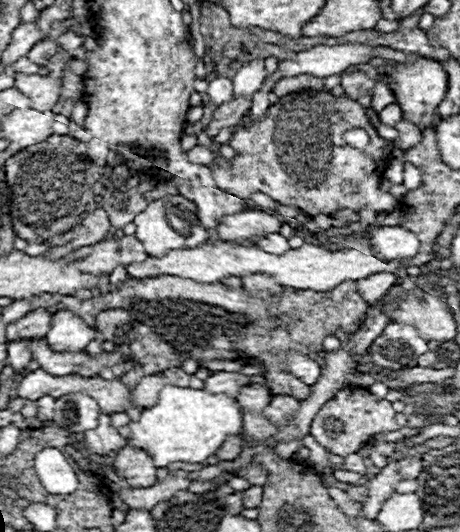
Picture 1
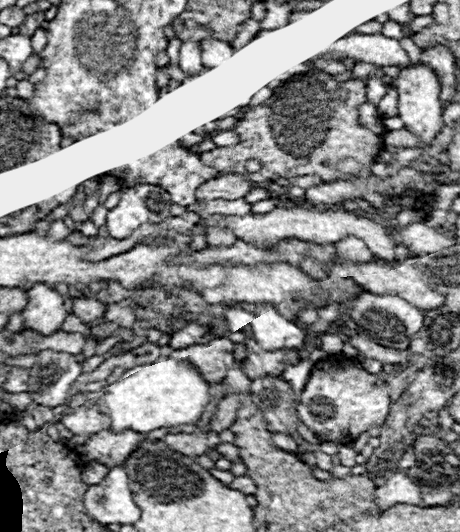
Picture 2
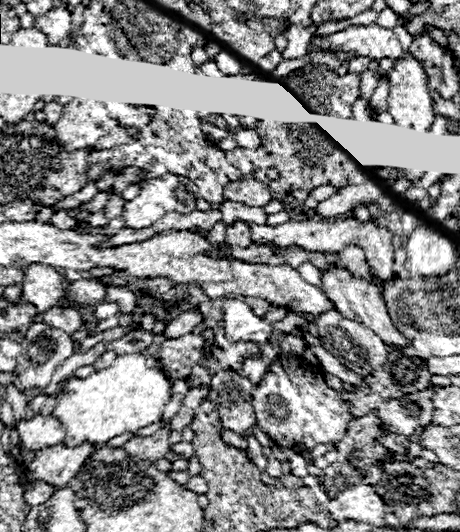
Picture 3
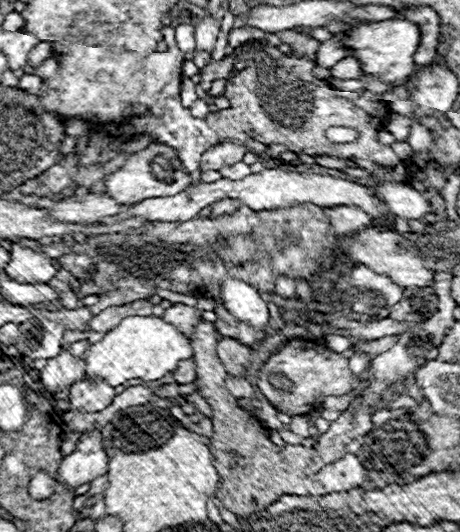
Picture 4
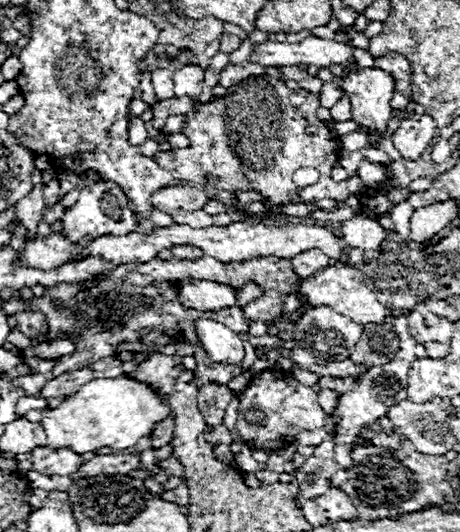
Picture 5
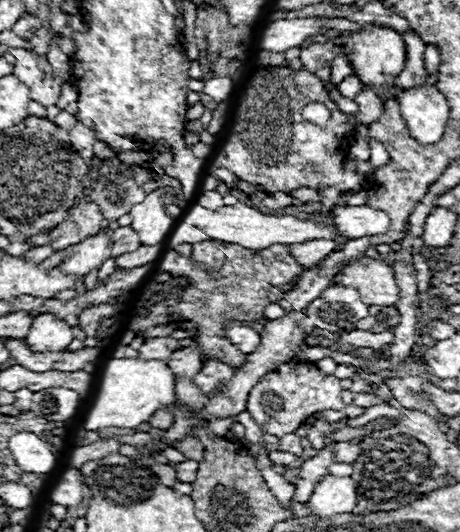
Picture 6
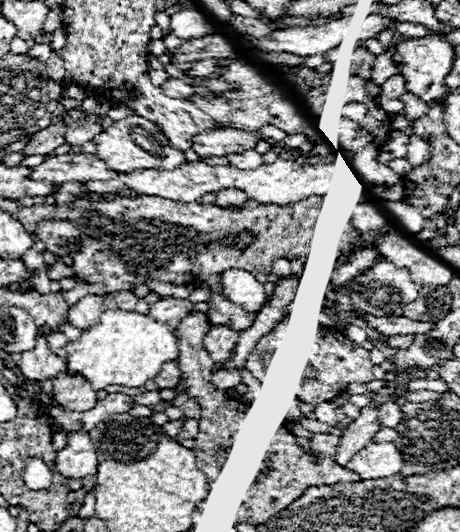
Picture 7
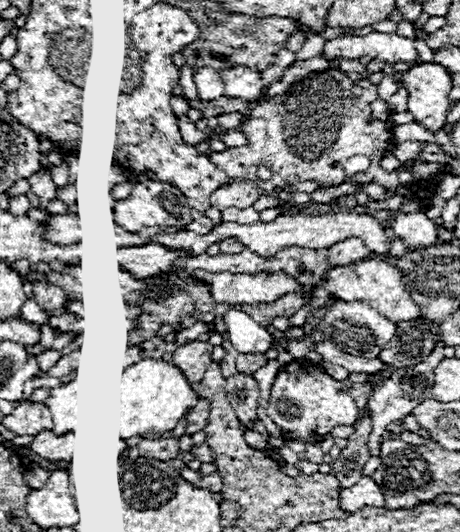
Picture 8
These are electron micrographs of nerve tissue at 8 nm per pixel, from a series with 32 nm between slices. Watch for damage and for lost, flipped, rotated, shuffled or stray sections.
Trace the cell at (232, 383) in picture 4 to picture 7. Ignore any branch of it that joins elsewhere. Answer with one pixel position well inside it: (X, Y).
(223, 379)

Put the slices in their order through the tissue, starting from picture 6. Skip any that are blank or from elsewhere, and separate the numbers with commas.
6, 1, 7, 4, 5, 8, 2, 3

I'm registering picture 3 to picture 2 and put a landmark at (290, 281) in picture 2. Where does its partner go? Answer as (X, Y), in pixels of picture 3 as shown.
(287, 282)

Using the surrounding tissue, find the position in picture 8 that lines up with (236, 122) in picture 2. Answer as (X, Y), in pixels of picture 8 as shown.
(245, 120)

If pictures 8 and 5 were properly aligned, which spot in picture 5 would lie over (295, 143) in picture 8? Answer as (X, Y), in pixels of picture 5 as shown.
(240, 149)

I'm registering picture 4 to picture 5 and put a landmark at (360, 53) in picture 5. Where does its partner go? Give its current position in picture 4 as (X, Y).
(378, 6)

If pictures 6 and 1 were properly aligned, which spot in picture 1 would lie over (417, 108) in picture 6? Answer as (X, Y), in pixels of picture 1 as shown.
(452, 135)

